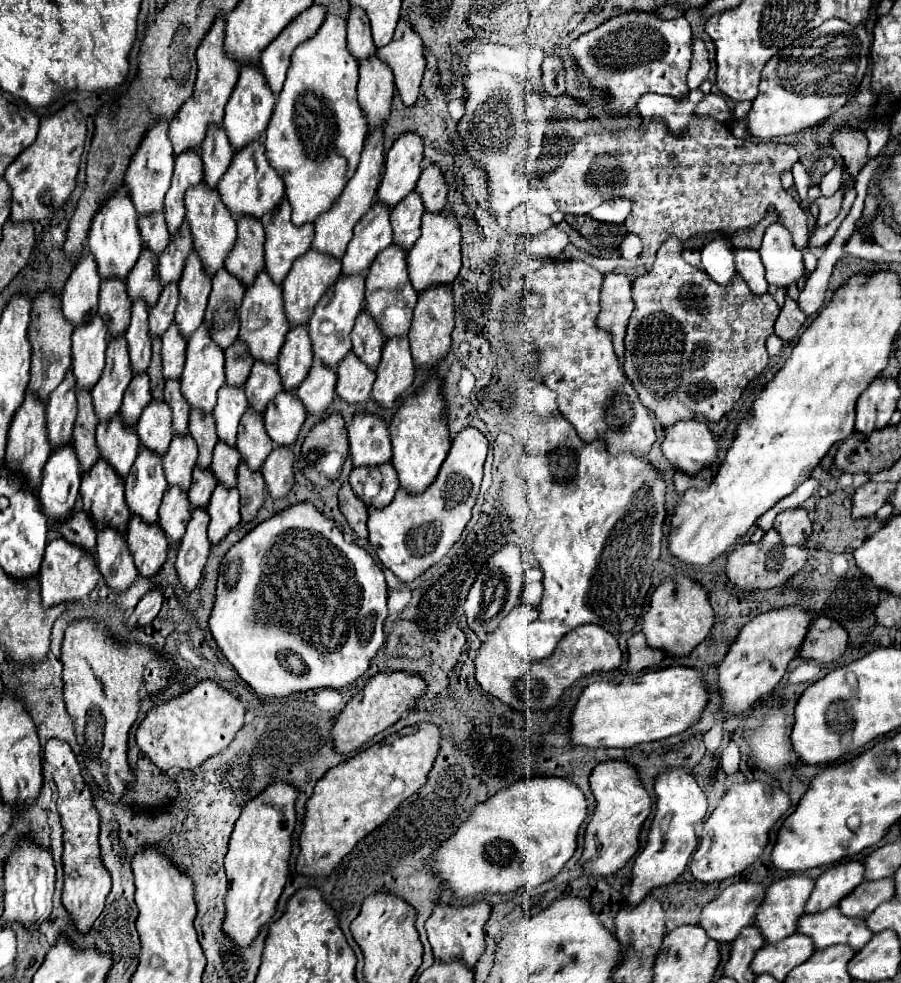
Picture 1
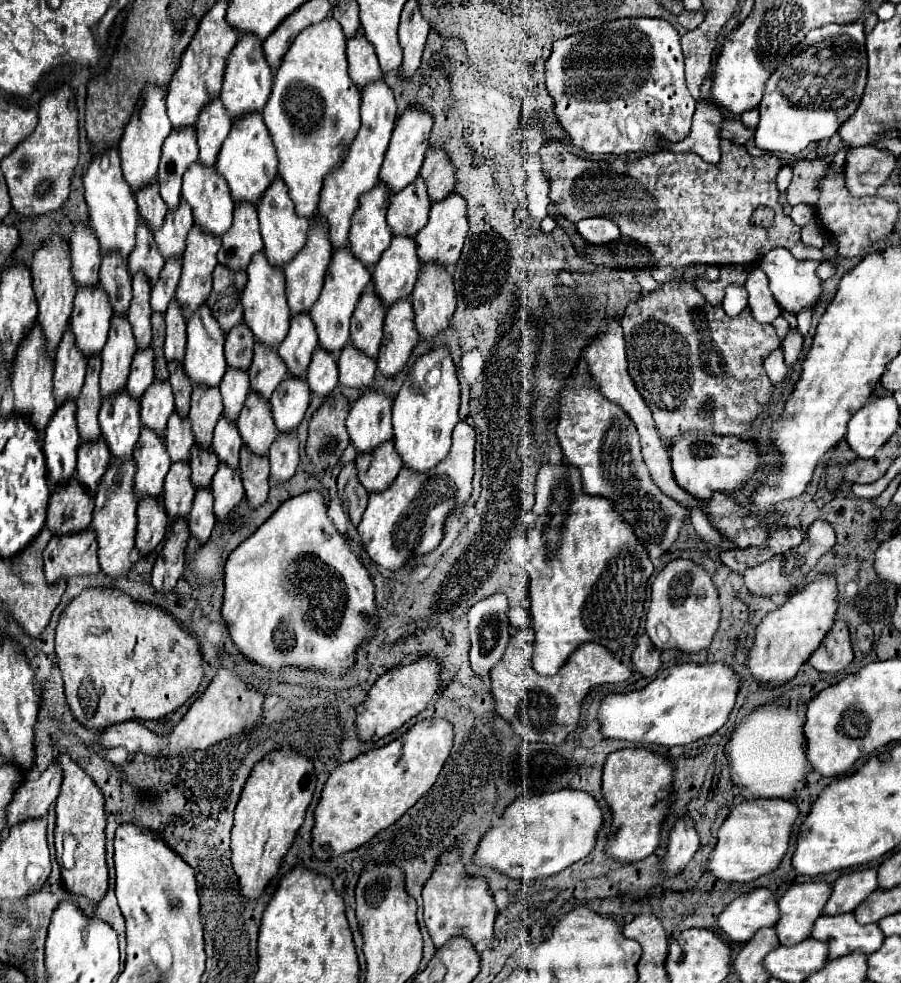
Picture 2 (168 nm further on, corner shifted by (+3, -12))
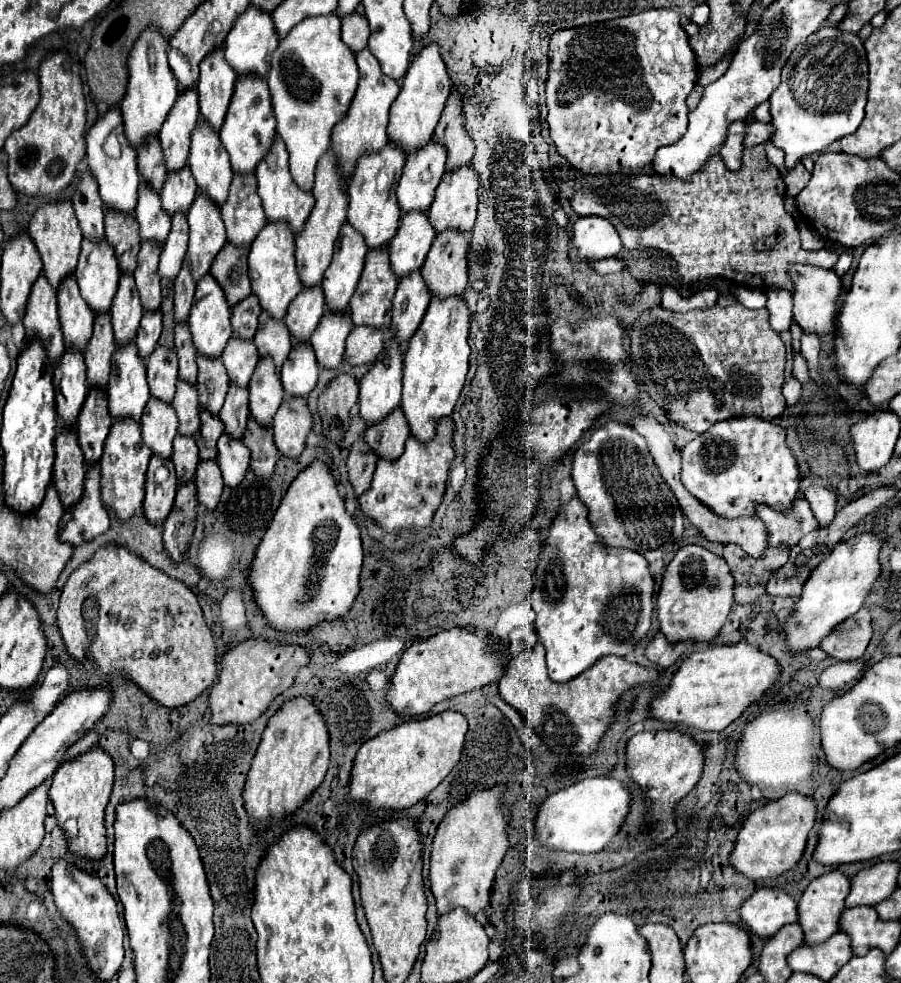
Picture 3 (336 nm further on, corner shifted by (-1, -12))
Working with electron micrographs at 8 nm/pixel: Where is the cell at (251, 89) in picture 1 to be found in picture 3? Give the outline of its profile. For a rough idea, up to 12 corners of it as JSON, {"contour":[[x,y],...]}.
{"contour":[[251,9],[225,37],[235,73],[267,77],[277,33],[271,13]]}

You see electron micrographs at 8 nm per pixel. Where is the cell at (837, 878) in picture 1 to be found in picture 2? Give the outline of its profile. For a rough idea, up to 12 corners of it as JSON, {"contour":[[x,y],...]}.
{"contour":[[875,869],[843,873],[823,915],[851,913],[875,889]]}

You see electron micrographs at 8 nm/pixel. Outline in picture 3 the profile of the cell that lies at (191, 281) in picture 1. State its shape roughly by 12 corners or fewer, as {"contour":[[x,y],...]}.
{"contour":[[215,201],[191,203],[187,259],[195,281],[227,241]]}

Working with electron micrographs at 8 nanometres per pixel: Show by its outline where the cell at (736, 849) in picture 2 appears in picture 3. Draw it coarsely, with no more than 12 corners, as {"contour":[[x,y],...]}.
{"contour":[[803,793],[755,809],[731,853],[753,881],[803,857],[817,817]]}

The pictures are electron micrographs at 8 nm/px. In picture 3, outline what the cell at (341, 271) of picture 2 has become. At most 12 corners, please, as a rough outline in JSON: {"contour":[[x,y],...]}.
{"contour":[[343,223],[321,285],[329,309],[347,311],[367,251]]}

